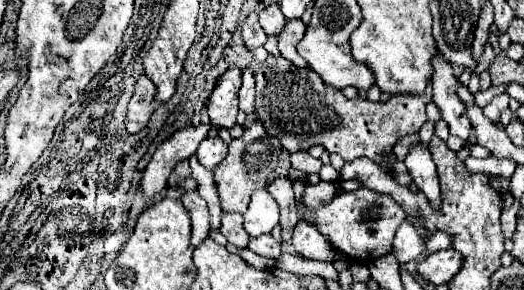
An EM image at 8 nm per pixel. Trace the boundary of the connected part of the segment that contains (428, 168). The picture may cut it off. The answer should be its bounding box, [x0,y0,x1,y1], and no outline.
[405,143,441,211]

